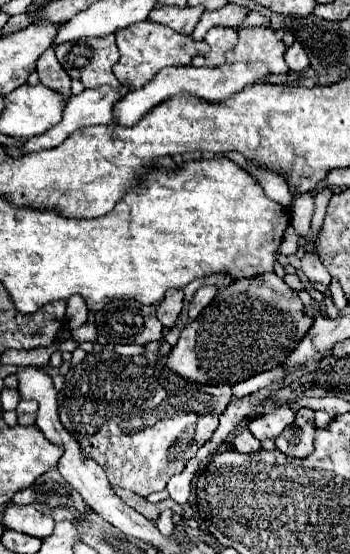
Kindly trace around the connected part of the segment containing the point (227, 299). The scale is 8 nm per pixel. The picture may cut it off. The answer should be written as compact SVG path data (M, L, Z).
M275 272L243 278L221 288L217 298L181 330L179 342L163 358L163 364L191 382L237 384L279 366L311 324L297 292Z

